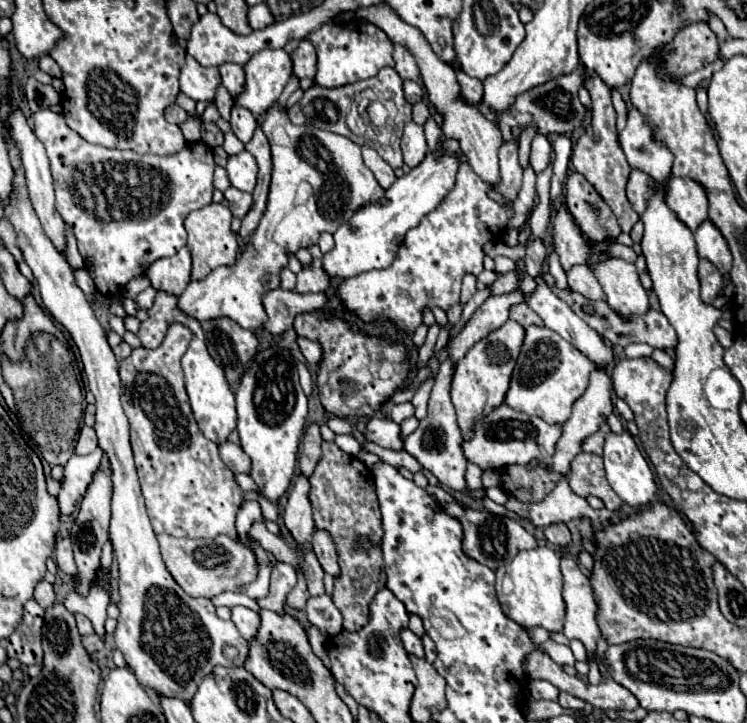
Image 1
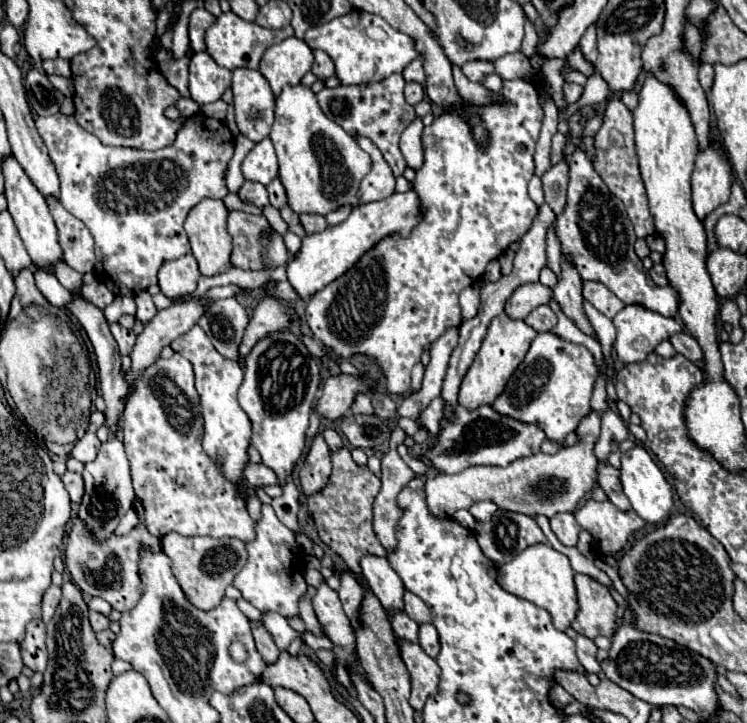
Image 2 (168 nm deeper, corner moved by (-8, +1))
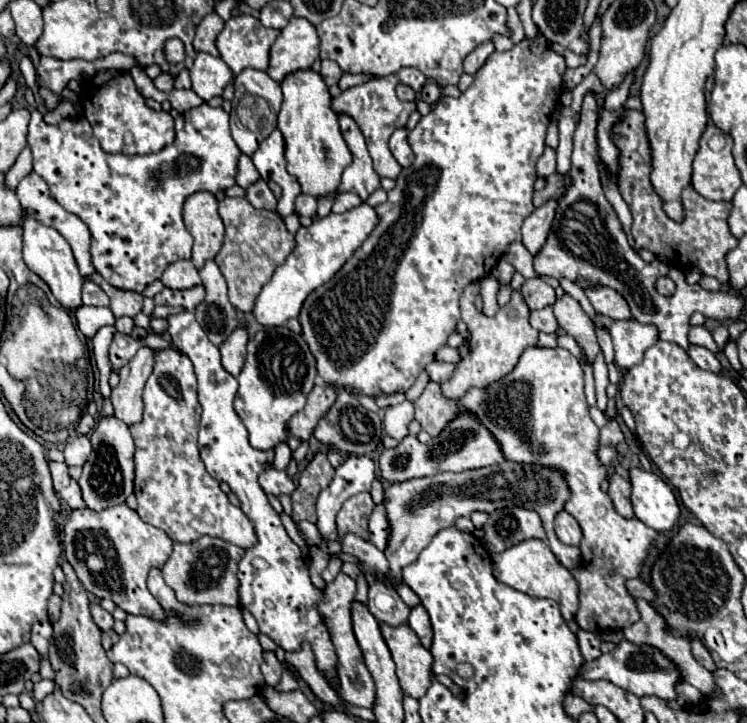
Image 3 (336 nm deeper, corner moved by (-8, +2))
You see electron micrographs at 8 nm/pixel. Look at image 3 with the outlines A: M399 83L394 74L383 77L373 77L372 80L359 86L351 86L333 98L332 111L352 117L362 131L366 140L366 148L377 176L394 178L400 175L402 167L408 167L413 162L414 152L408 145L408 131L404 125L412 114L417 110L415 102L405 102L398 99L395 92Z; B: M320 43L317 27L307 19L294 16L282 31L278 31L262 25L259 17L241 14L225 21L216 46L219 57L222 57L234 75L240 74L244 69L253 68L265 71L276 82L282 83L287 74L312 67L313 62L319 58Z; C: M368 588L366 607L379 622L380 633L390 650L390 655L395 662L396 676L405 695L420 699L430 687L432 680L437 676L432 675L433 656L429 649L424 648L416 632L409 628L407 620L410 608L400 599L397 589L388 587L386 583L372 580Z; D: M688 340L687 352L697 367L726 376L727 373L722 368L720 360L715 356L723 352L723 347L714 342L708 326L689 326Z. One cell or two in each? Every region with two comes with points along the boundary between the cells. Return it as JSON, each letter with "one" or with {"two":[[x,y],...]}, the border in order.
{"A":{"two":[[403,128],[398,127],[389,136],[387,141],[391,155],[401,167]]},"B":{"two":[[280,31],[270,47],[269,62],[265,71]]},"C":{"two":[[379,623],[384,622],[390,625],[406,623]]},"D":{"two":[[689,345],[701,345],[709,349],[714,355]]}}

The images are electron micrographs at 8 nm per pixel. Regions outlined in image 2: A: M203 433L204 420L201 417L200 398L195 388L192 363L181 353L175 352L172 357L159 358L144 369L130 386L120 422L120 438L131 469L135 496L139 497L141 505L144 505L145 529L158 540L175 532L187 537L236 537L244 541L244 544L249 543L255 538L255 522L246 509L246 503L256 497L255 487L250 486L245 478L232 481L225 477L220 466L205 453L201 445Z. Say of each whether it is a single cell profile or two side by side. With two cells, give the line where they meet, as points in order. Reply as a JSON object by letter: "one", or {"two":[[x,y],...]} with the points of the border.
{"A":"one"}

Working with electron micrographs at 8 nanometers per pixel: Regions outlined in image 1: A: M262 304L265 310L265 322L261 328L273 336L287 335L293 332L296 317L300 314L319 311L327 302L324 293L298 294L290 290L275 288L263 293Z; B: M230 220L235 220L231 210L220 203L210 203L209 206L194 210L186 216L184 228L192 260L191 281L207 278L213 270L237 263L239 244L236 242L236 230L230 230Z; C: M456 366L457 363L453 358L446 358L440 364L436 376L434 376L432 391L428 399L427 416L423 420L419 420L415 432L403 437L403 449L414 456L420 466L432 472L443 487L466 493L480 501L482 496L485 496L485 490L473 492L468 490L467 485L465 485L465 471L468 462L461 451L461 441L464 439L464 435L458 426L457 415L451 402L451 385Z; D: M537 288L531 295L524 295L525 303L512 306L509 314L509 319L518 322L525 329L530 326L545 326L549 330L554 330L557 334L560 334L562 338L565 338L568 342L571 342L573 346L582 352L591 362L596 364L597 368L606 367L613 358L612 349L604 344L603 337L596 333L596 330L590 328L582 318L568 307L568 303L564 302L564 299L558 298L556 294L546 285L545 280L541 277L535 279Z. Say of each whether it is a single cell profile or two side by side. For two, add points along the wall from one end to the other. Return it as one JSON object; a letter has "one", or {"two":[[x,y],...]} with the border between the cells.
{"A":"one","B":"one","C":"one","D":{"two":[[525,303],[542,320],[544,325]]}}

